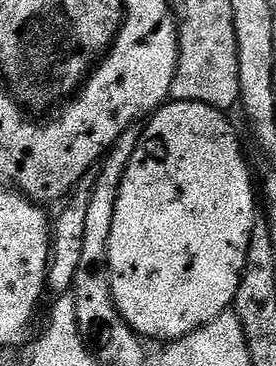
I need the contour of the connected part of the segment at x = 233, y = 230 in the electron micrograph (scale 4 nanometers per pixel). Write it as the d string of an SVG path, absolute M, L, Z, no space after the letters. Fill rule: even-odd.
M171 99L149 117L146 129L126 164L126 173L121 173L118 185L118 197L112 218L112 234L108 238L108 254L106 266L110 274L110 289L114 305L118 312L130 323L133 332L143 338L151 336L154 340L169 342L179 336L185 336L201 327L206 321L214 319L221 312L227 311L234 303L234 294L242 277L246 250L250 235L256 223L254 217L254 192L256 196L256 180L250 177L250 168L242 157L242 148L238 145L238 136L234 128L225 120L223 113L217 108L194 102L192 100Z

